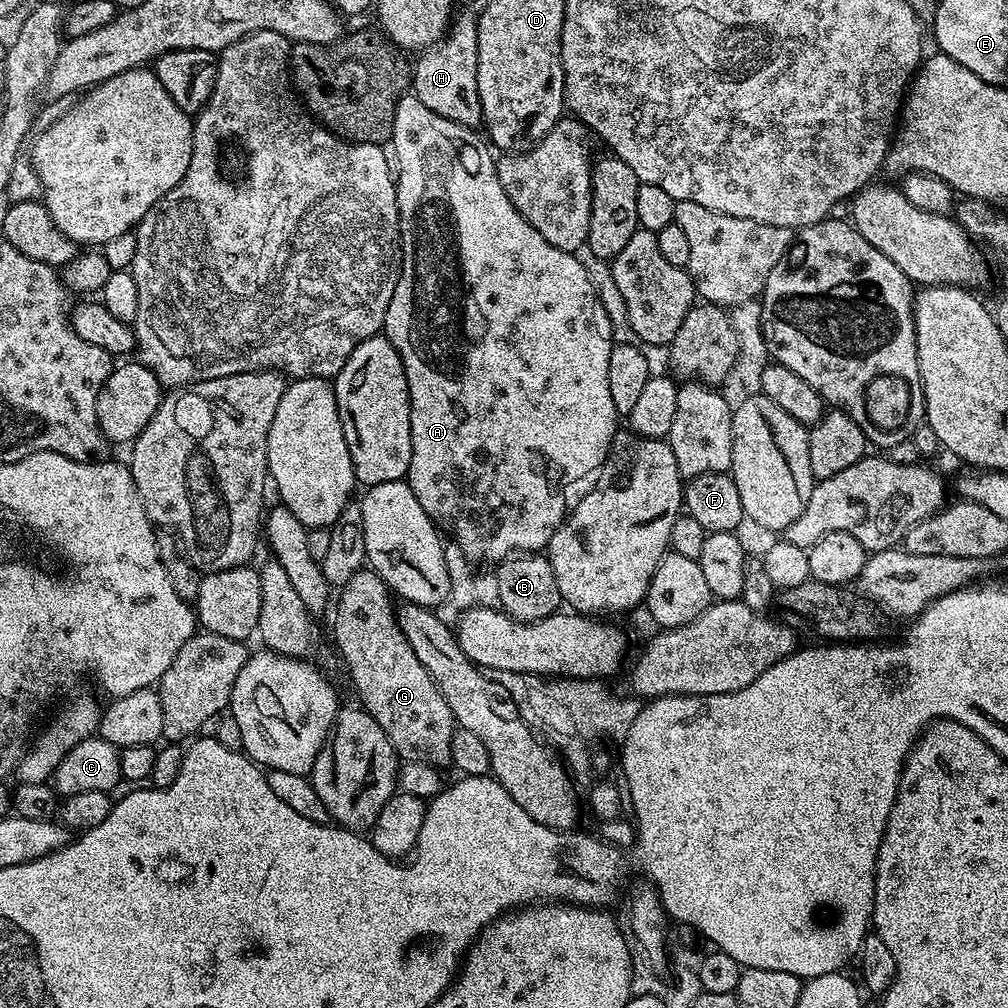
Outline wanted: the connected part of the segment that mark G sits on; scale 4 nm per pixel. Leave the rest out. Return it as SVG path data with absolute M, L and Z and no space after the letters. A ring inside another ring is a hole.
M361 570L354 574L354 578L350 578L350 582L343 584L339 592L340 601L336 604L336 648L348 667L348 674L360 695L359 703L364 711L369 712L378 726L382 726L401 761L431 764L439 770L444 768L443 764L451 765L450 742L454 731L452 711L450 706L446 706L446 698L442 698L426 666L422 666L414 650L410 650L410 642L406 642L406 634L402 634L396 621L396 608L392 604L394 596L388 585L378 573Z

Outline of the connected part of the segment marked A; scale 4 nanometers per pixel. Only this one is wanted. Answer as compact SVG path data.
M405 94L396 103L394 130L392 131L390 144L391 147L396 147L396 156L394 152L394 168L398 173L395 177L395 182L396 197L400 207L399 247L401 249L404 248L404 252L402 251L400 262L400 277L394 286L394 298L390 298L390 306L386 310L382 332L383 335L388 337L388 341L394 346L394 350L398 350L398 354L402 358L402 366L406 370L406 382L408 383L408 393L410 394L410 442L412 443L412 453L410 454L410 466L408 467L406 482L410 486L410 490L414 490L414 498L418 498L418 502L422 502L422 510L426 510L428 517L440 526L448 526L448 512L500 512L500 516L496 516L496 524L492 524L492 536L500 536L500 544L496 544L496 548L500 548L500 552L496 552L496 562L499 562L513 555L512 544L520 544L517 549L517 553L520 554L536 552L532 544L540 545L542 550L547 549L553 534L564 523L566 513L570 508L570 500L568 504L567 498L564 497L564 491L571 484L576 484L579 480L586 479L588 475L591 477L593 474L599 473L600 467L604 465L604 459L608 457L612 439L615 438L618 431L618 425L616 425L618 413L613 400L610 398L610 382L606 379L606 370L610 366L610 350L614 343L612 327L610 326L610 318L606 318L606 310L602 306L600 295L597 294L595 286L590 282L590 278L582 266L582 262L575 254L566 250L558 250L558 246L550 246L550 242L546 242L546 238L542 238L542 234L538 234L538 230L534 230L534 226L530 226L522 218L522 214L516 209L514 202L510 202L506 190L502 190L502 182L496 173L496 160L494 156L491 156L493 153L487 147L484 149L480 145L480 140L476 135L477 133L473 129L462 126L450 118L442 118L442 114L434 114L434 110L422 106L422 102L418 102L418 98L414 94Z

